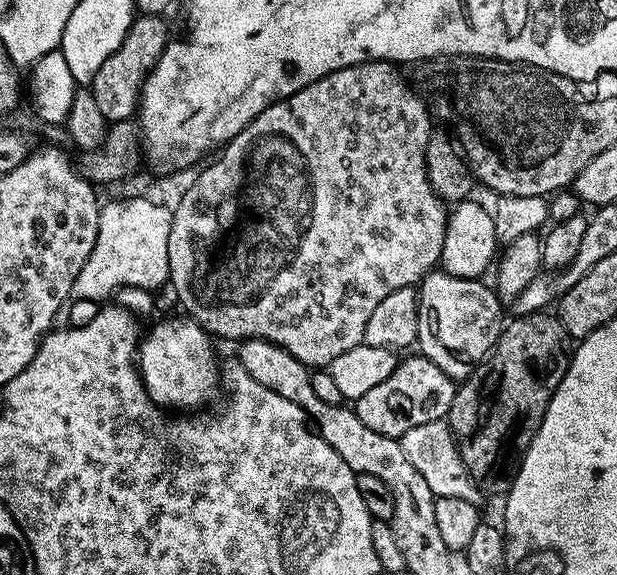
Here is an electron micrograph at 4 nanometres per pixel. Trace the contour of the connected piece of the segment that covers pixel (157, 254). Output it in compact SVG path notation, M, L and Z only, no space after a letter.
M114 198L109 204L104 204L99 213L99 233L95 237L95 249L91 249L91 257L87 257L87 261L83 265L83 269L79 269L79 277L75 277L75 285L73 286L73 299L96 299L105 301L104 299L112 296L121 287L145 287L148 289L156 289L155 287L166 286L169 283L169 262L167 261L167 237L171 237L171 221L173 220L172 210L156 206L153 202L137 199Z

